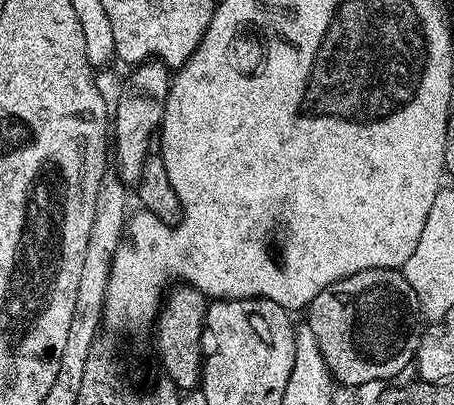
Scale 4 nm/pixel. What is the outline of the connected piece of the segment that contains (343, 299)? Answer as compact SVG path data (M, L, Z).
M369 269L348 275L320 291L316 299L304 310L304 324L316 335L316 347L324 355L331 378L342 387L361 387L375 383L386 383L397 373L411 368L418 355L418 345L424 339L424 318L416 291L408 287L408 279L396 269Z

